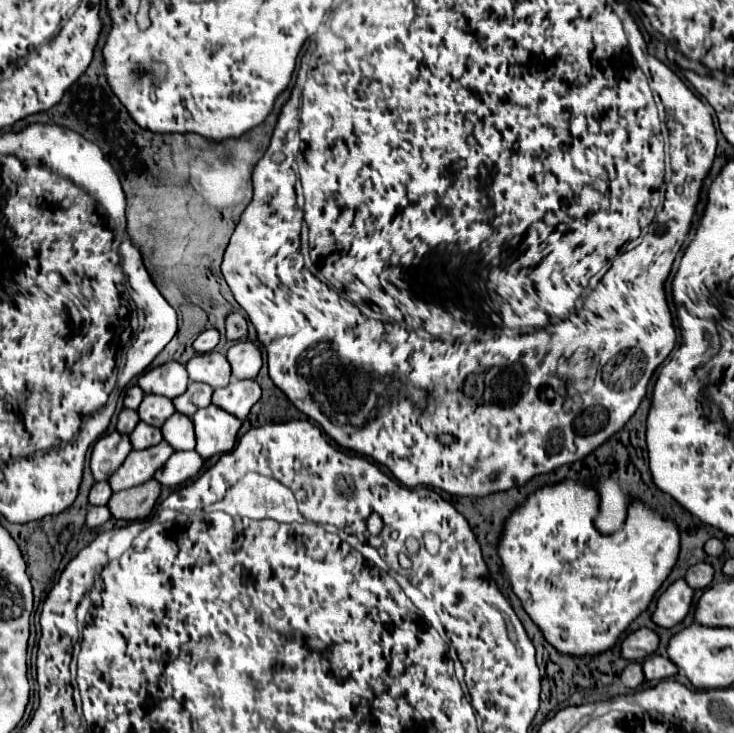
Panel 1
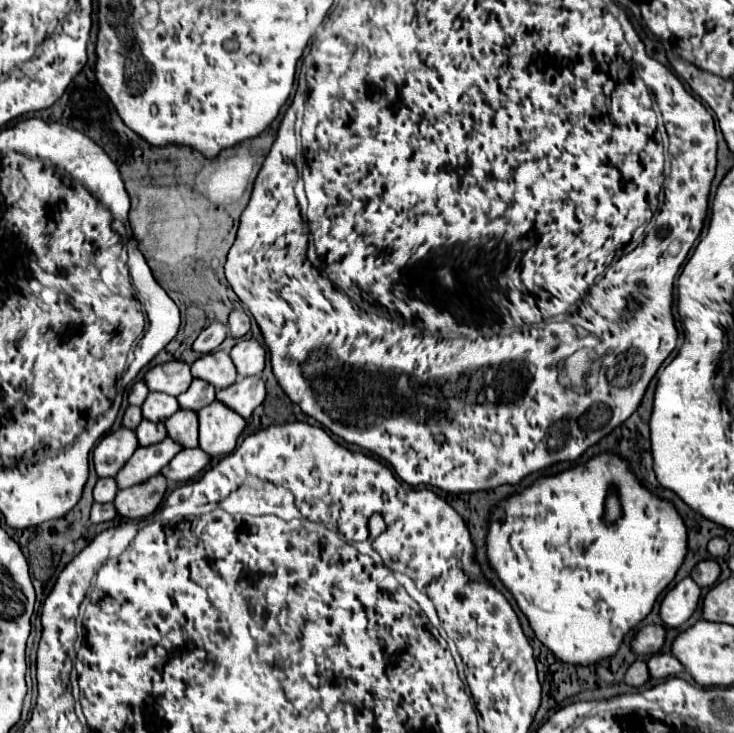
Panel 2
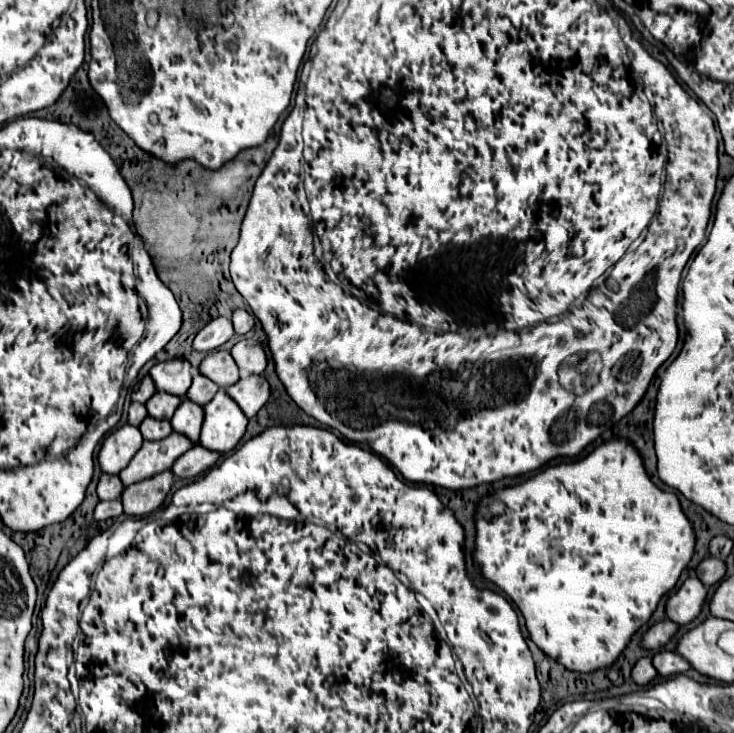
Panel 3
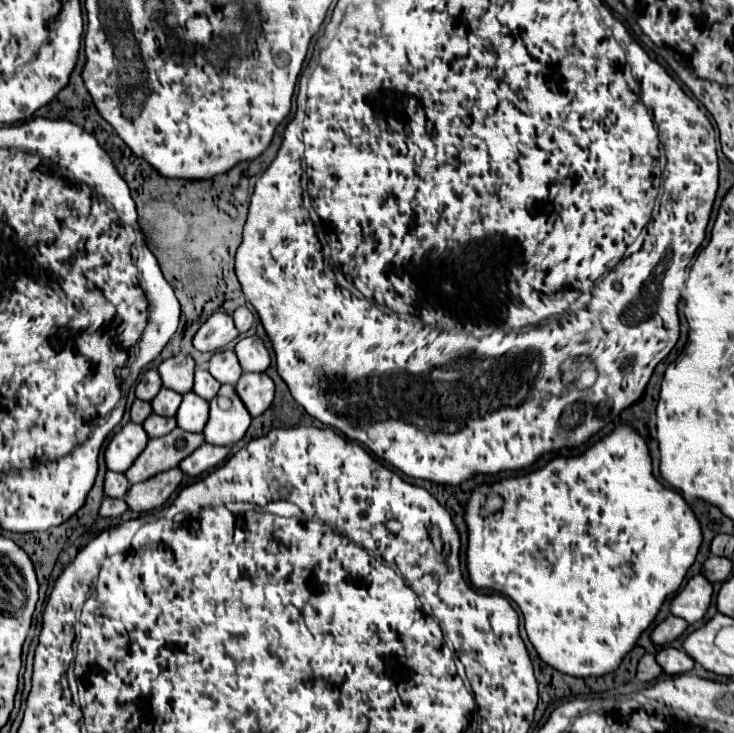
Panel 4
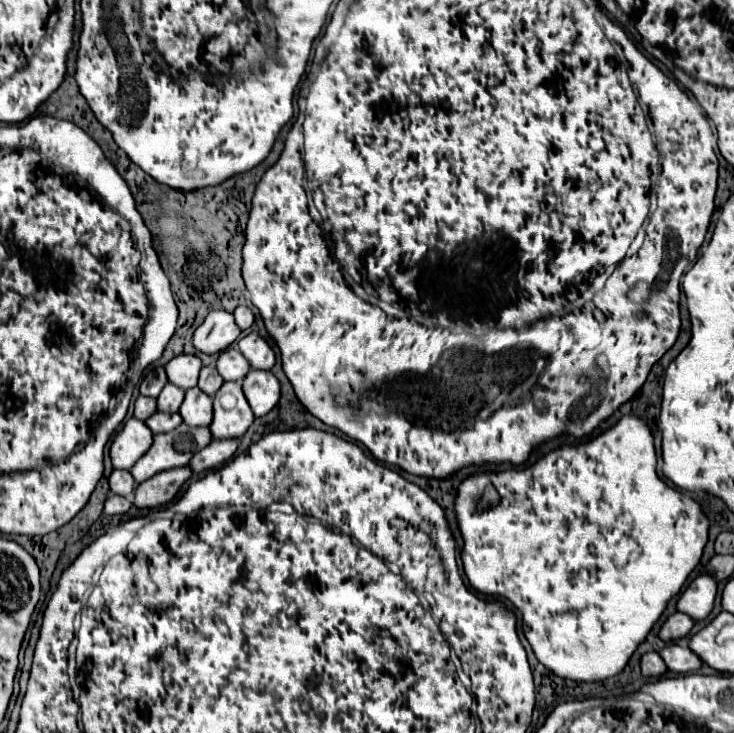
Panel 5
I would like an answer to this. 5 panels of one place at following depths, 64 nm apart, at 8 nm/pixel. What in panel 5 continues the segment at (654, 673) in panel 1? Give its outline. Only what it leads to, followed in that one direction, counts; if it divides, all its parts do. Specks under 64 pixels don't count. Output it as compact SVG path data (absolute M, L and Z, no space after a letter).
M668 644L662 648L660 654L672 672L696 672L702 668L702 660L698 654L694 654L688 646L678 646L678 644Z

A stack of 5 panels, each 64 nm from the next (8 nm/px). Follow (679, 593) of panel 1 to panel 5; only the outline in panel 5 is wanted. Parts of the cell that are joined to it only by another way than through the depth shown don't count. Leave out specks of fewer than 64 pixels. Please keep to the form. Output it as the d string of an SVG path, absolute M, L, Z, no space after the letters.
M710 574L694 578L678 600L678 612L684 612L694 620L704 620L714 608L716 592L718 592L718 582Z

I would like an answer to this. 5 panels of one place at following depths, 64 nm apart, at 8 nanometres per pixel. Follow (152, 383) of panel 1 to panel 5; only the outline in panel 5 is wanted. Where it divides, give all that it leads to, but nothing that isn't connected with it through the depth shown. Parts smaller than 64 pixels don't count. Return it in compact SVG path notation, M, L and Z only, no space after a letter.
M180 354L166 364L168 382L172 382L174 386L180 386L182 390L188 390L196 386L196 378L200 376L200 366L202 366L202 360L198 356Z

